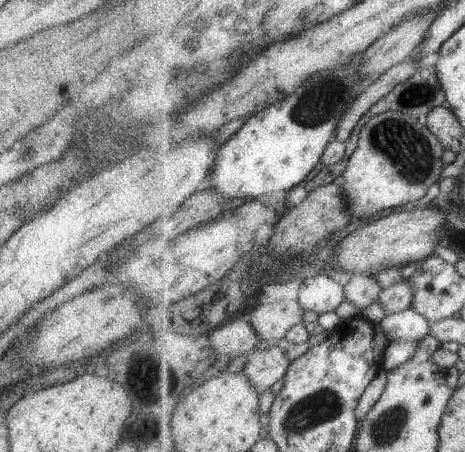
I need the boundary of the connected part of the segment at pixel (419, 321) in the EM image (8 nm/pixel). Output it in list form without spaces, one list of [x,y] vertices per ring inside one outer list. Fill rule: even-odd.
[[[412,307],[387,314],[379,323],[391,342],[420,342],[430,334],[430,321]]]

